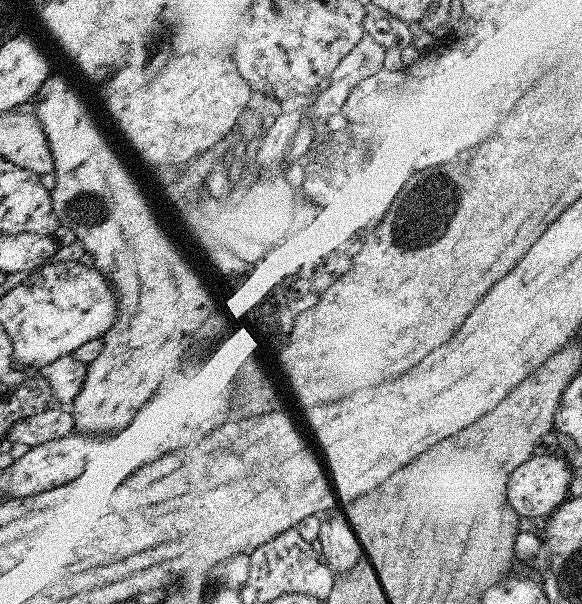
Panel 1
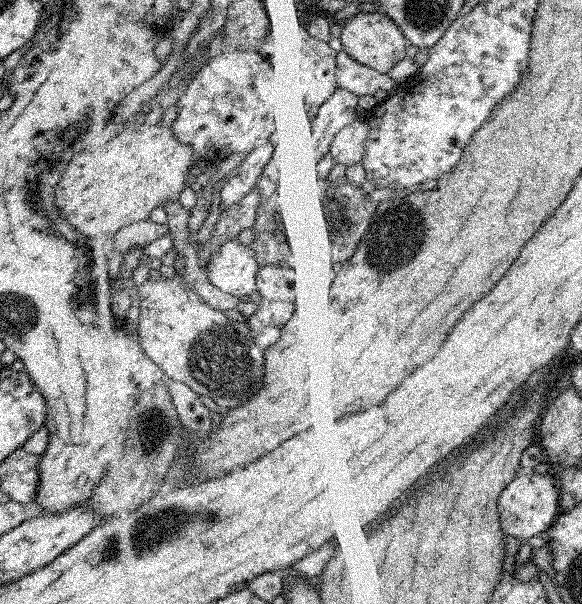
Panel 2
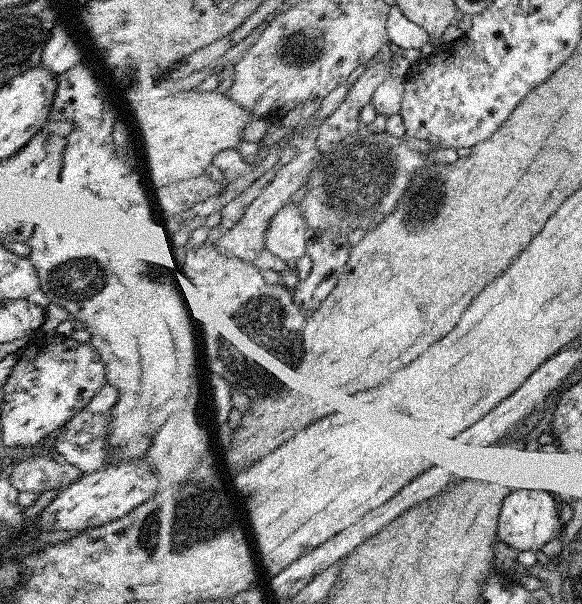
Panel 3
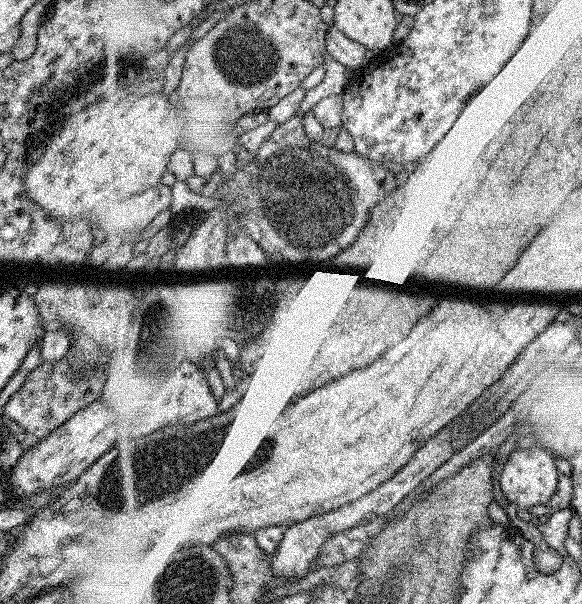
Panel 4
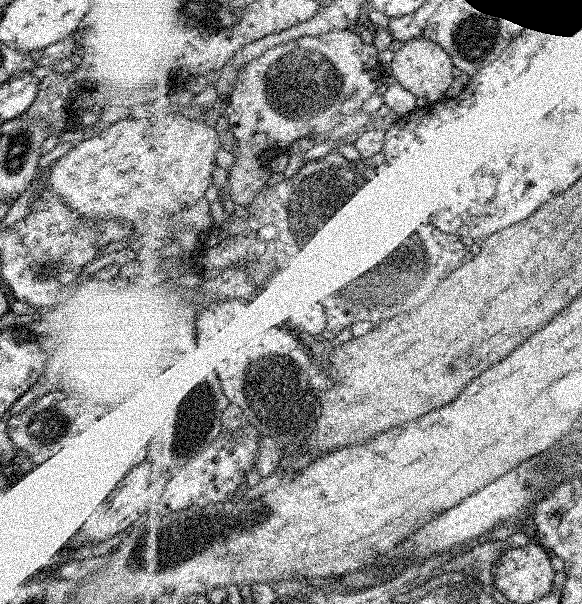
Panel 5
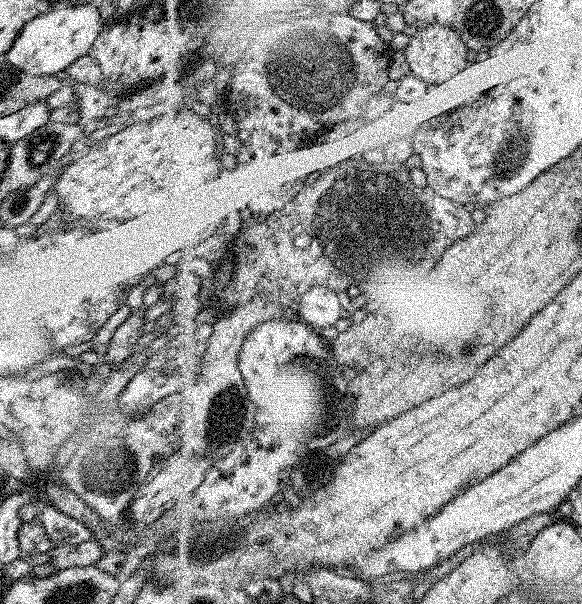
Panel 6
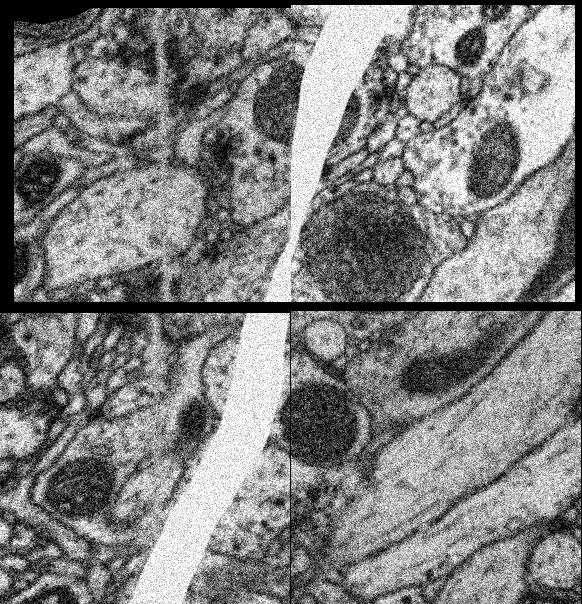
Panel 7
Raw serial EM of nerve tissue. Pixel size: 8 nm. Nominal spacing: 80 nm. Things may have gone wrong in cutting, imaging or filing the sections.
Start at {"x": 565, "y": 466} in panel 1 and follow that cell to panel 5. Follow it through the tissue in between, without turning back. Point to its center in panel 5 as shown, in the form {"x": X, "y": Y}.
{"x": 525, "y": 576}

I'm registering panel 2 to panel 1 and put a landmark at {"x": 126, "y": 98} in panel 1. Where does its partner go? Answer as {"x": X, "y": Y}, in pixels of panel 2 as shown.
{"x": 93, "y": 163}

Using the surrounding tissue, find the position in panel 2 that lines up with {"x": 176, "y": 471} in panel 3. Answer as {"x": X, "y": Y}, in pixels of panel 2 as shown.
{"x": 127, "y": 495}

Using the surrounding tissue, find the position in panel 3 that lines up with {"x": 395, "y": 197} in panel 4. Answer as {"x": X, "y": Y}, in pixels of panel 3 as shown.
{"x": 446, "y": 175}

